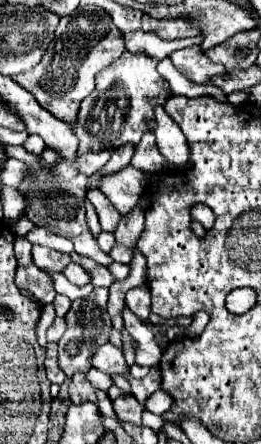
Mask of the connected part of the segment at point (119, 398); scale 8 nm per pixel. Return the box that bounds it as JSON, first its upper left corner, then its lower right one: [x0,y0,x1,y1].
[109,386,143,424]

